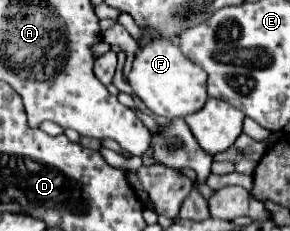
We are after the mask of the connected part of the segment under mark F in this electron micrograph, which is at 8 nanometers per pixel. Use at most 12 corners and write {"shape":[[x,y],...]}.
{"shape":[[168,38],[138,48],[128,84],[150,112],[204,106],[206,74]]}

